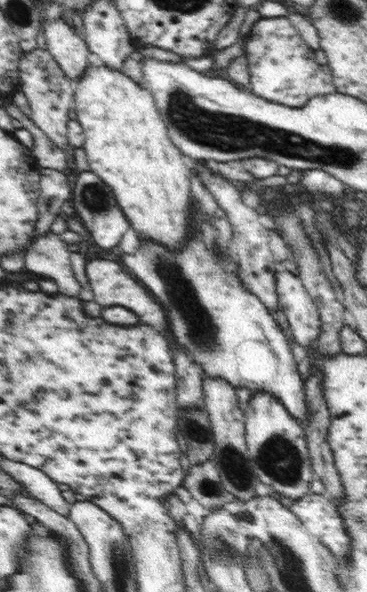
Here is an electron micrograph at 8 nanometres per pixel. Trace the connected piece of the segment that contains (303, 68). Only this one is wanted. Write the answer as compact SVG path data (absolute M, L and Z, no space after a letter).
M287 17L260 18L251 27L245 37L244 53L251 73L251 91L257 97L263 97L267 101L285 105L287 107L303 107L313 97L336 93L332 75L327 75L323 67L315 61L315 50L309 49L303 38L297 33L297 29L291 25Z

